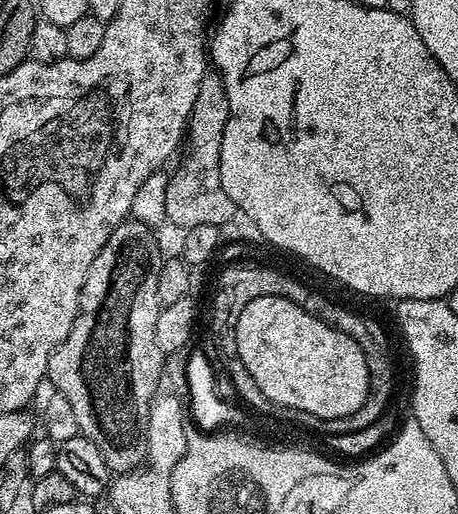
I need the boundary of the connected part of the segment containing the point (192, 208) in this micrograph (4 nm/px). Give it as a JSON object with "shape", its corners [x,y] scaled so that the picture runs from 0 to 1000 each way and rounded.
{"shape":[[[452,138],[437,160],[437,183],[428,183],[428,206],[419,206],[415,237],[404,270],[415,272],[415,290],[389,327],[389,337],[373,340],[365,354],[360,411],[365,430],[382,436],[391,447],[419,440],[491,440],[515,407],[507,385],[498,385],[480,354],[480,292],[489,276],[489,245],[502,228],[498,183],[474,138]]]}

